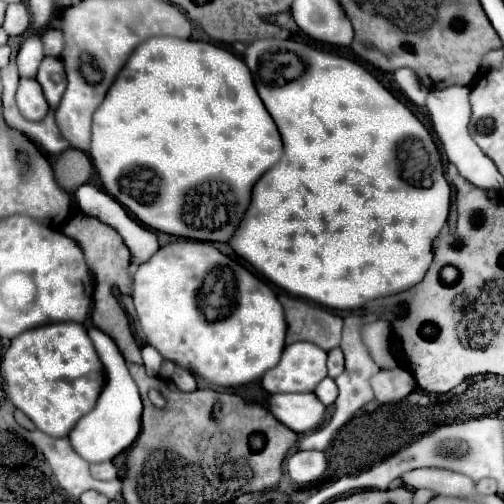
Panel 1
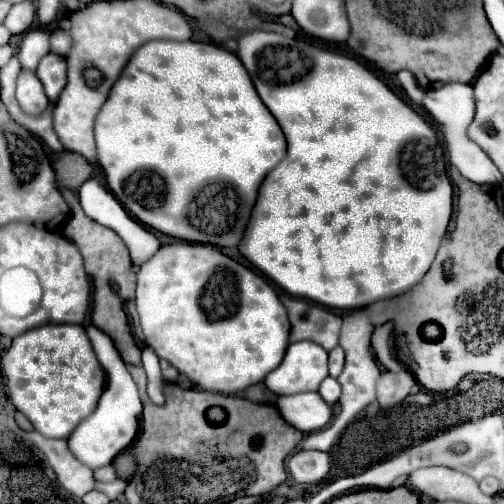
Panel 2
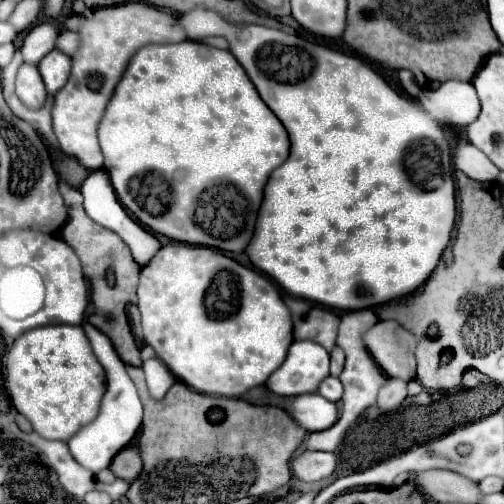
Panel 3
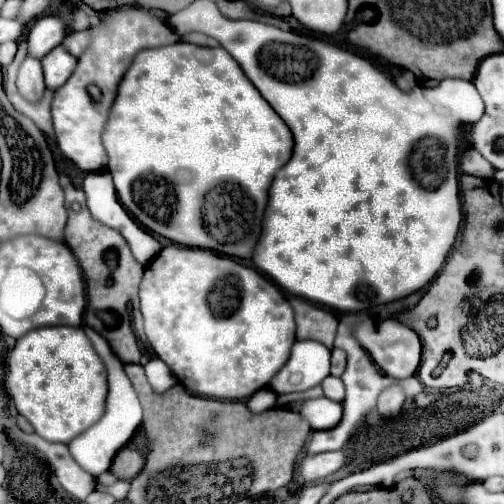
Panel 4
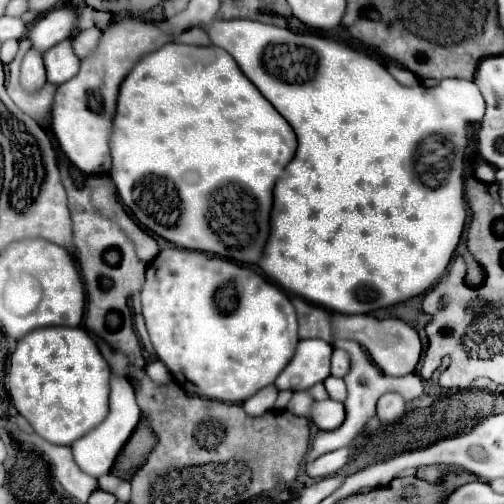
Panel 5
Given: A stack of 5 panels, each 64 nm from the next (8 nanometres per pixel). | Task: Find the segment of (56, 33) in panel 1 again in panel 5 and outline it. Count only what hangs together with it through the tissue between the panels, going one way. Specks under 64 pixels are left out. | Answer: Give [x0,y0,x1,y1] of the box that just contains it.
[72,28,100,58]

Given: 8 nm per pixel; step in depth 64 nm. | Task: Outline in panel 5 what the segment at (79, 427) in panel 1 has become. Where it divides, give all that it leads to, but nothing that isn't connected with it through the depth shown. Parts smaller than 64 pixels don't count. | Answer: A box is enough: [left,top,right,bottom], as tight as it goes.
[72,376,140,478]

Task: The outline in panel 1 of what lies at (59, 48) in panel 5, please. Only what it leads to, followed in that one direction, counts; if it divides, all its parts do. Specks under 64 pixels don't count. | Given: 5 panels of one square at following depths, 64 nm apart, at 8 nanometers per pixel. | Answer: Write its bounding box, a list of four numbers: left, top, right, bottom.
[36,56,66,110]

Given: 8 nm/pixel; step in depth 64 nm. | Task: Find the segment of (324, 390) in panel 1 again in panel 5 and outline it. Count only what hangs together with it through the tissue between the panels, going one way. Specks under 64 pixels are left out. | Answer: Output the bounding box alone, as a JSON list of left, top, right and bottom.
[324,376,346,402]

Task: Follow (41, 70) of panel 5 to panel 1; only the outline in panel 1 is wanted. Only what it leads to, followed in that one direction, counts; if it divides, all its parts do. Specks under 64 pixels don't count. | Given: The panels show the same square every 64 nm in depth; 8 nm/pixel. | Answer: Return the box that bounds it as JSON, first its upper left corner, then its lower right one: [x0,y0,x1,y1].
[16,78,50,120]

